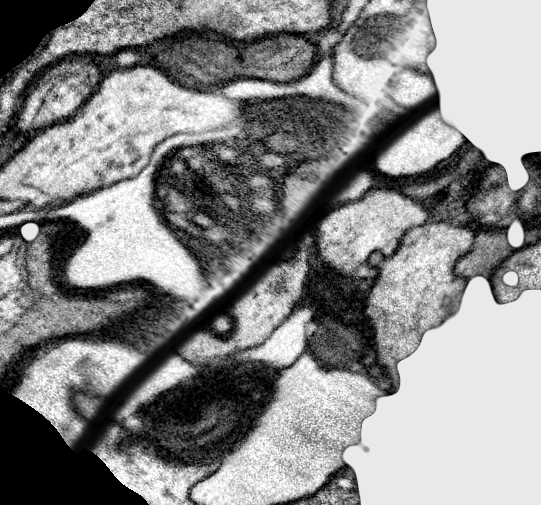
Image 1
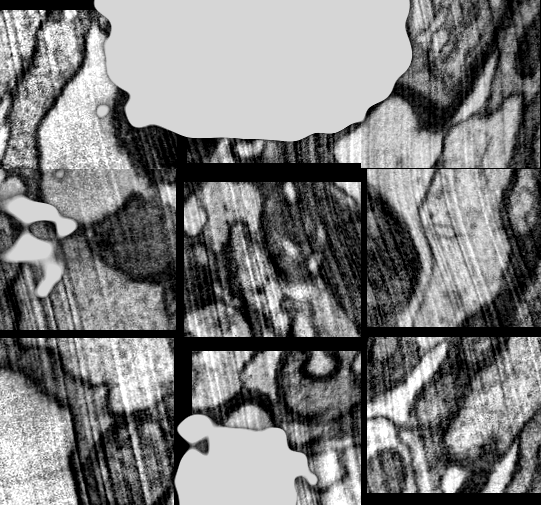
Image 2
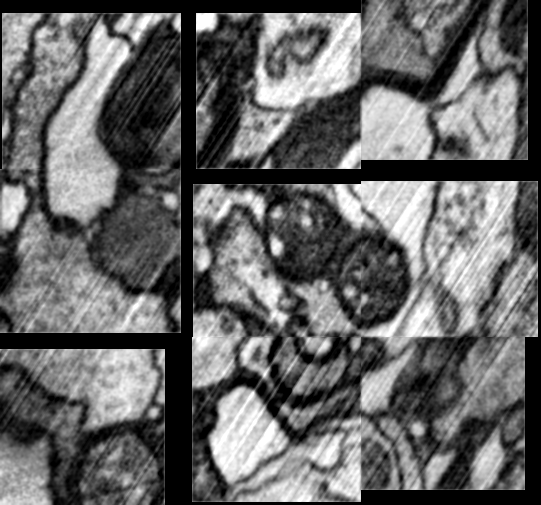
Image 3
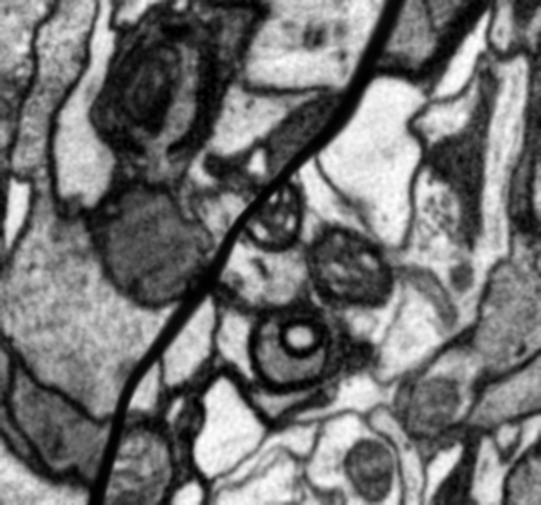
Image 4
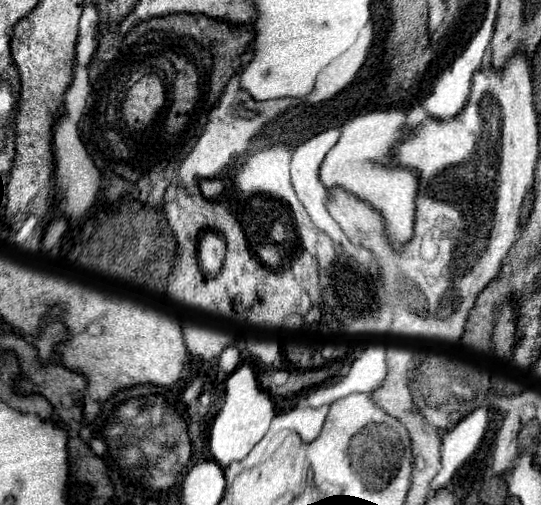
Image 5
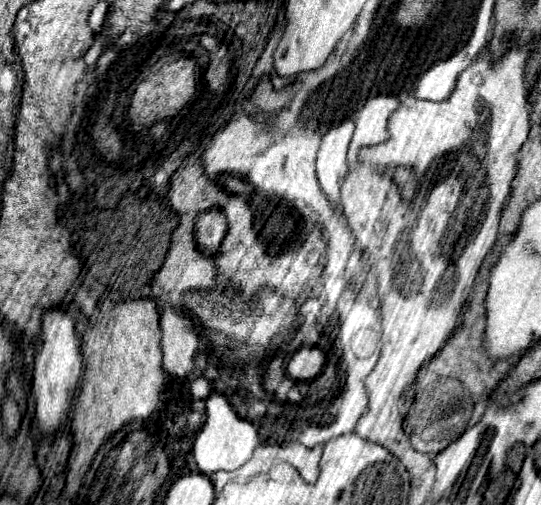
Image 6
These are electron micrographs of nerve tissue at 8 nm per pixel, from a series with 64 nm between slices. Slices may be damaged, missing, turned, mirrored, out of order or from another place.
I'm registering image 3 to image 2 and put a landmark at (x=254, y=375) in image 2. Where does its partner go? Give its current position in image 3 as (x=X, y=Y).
(x=249, y=354)

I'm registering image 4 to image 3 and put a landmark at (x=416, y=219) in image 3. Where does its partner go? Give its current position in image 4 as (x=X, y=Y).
(x=400, y=214)

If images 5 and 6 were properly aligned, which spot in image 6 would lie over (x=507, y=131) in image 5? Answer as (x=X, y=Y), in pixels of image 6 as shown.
(x=499, y=121)

